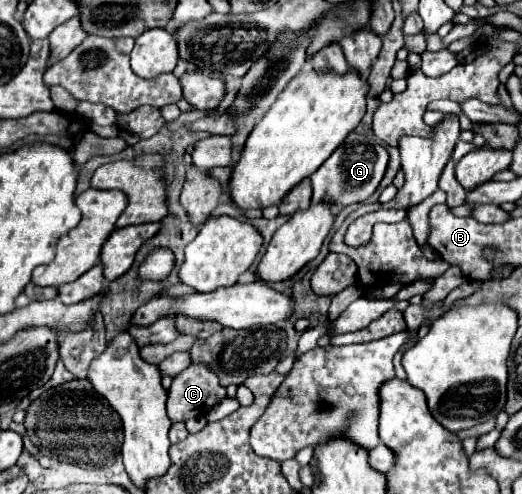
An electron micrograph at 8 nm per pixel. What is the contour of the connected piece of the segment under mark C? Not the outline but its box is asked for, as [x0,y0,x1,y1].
[168,363,226,423]

